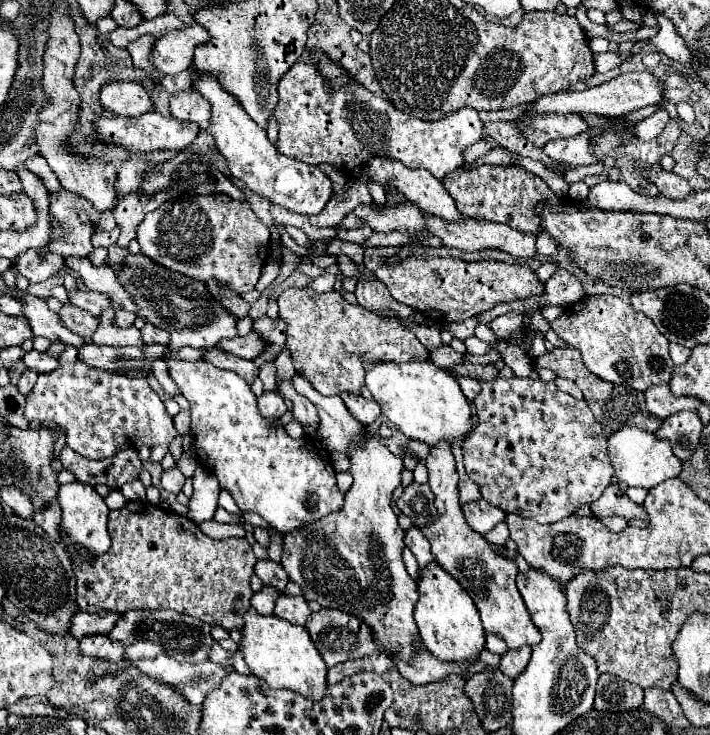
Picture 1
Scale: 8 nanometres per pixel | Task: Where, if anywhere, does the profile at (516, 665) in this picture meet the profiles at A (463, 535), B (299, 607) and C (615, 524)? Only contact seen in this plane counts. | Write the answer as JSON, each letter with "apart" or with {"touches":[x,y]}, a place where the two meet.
{"A":{"touches":[519,647]},"B":"apart","C":"apart"}

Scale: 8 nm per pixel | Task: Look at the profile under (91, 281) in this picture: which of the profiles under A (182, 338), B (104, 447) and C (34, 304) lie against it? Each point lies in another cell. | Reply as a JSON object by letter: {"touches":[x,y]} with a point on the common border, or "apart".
{"A":{"touches":[126,291]},"B":"apart","C":"apart"}

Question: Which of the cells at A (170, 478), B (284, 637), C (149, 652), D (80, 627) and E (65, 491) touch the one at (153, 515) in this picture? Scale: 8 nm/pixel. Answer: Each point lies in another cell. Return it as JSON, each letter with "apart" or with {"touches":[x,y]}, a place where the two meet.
{"A":"apart","B":{"touches":[243,619]},"C":{"touches":[171,610]},"D":{"touches":[100,610]},"E":{"touches":[109,536]}}

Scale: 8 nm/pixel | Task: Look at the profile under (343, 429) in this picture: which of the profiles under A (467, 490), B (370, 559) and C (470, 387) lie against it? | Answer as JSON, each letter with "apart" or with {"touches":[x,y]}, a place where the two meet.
{"A":"apart","B":{"touches":[356,441]},"C":"apart"}

